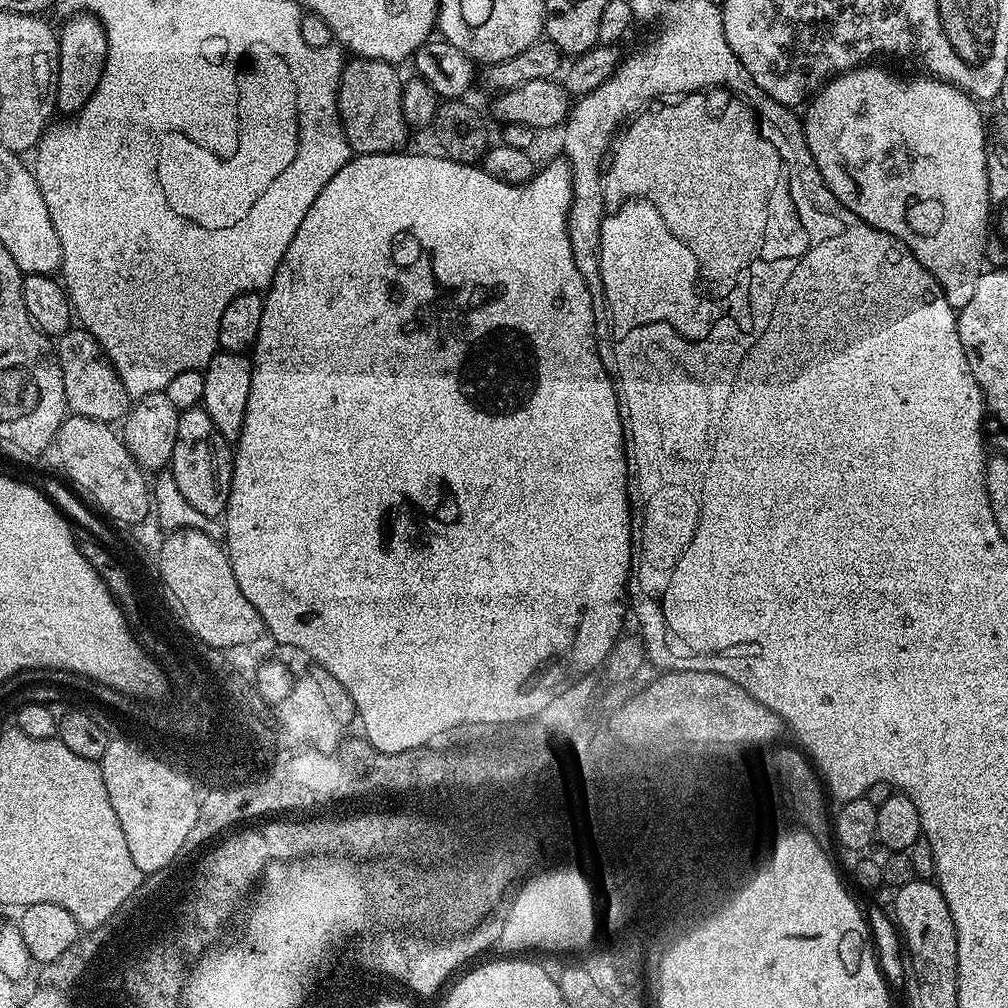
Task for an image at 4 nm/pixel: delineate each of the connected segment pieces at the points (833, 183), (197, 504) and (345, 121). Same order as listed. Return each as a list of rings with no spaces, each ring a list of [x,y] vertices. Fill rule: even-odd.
[[[876,66],[842,72],[811,97],[802,112],[806,146],[830,194],[862,222],[905,244],[942,286],[946,302],[952,308],[962,309],[974,295],[980,273],[985,271],[990,231],[988,142],[986,120],[984,124],[980,117],[981,105],[961,88],[931,74],[903,80],[884,68],[872,67]]]
[[[203,407],[186,408],[180,412],[170,471],[174,482],[178,482],[178,490],[182,493],[182,498],[186,498],[186,502],[190,502],[190,506],[194,506],[194,510],[213,518],[223,517],[230,498],[233,455],[233,445],[218,430],[218,426],[214,426],[214,422],[210,422],[210,414],[206,414]]]
[[[365,56],[349,59],[340,75],[340,89],[338,90],[338,110],[344,133],[353,153],[365,156],[366,154],[382,154],[383,152],[398,152],[405,147],[410,129],[404,121],[402,106],[400,105],[400,90],[402,76],[399,76],[397,65],[387,64],[385,60],[375,60]]]

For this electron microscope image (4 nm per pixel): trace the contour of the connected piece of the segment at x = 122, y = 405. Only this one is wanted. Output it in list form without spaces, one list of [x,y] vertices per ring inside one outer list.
[[[76,326],[59,337],[56,349],[62,366],[67,409],[73,415],[98,422],[114,424],[121,421],[130,408],[130,397],[97,340],[83,327]]]

